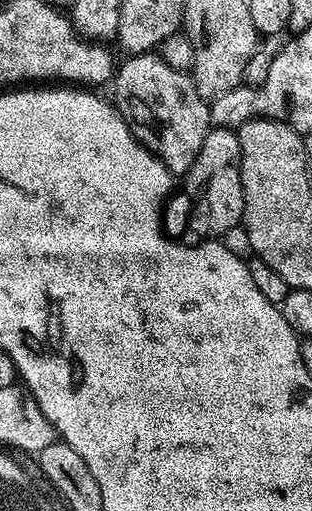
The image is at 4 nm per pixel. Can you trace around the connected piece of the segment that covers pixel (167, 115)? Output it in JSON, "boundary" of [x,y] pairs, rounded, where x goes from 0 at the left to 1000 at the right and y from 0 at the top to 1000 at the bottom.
{"boundary":[[[500,104],[433,106],[397,117],[356,155],[362,205],[439,276],[455,278],[545,341],[603,341],[676,252],[670,200],[647,192],[596,139],[548,133]]]}

